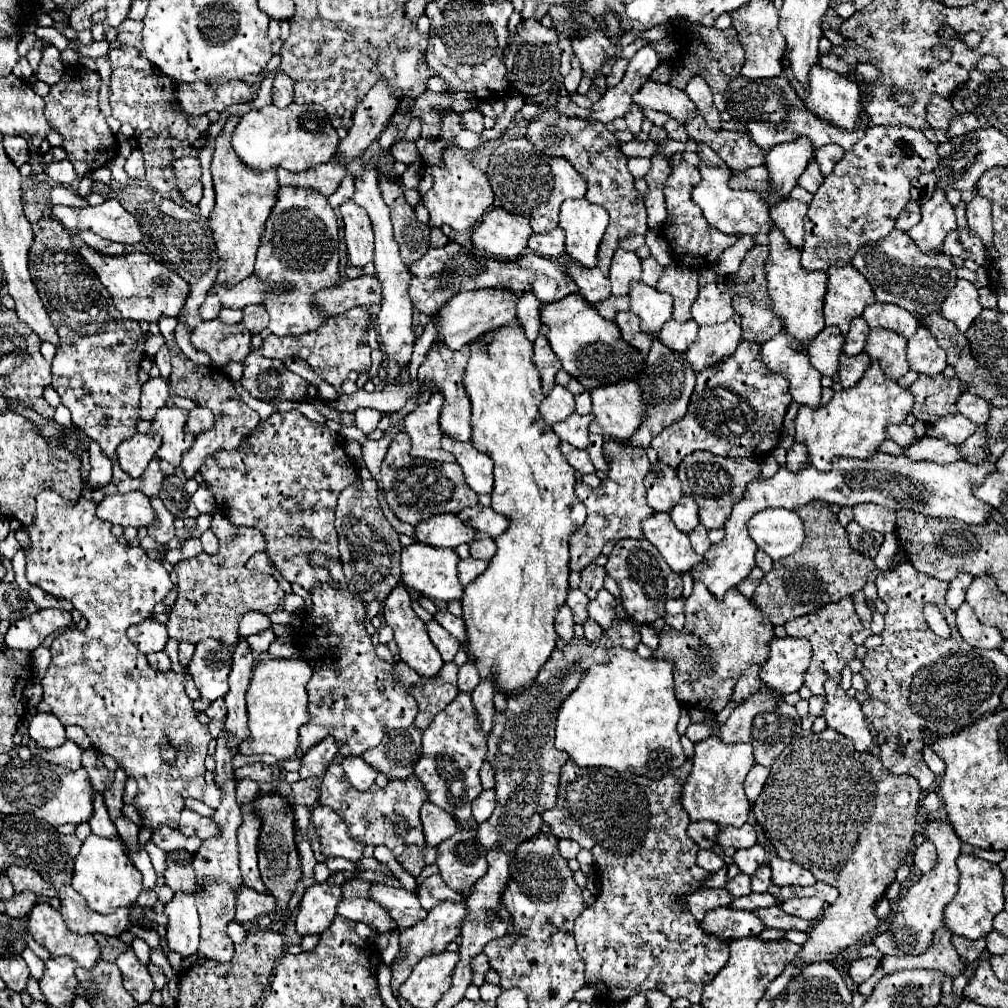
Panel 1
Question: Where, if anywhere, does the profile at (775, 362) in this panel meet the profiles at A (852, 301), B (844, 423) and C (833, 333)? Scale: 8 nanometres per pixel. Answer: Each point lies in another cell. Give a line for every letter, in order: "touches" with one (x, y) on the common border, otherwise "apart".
A: apart
B: touches (810, 407)
C: touches (811, 364)

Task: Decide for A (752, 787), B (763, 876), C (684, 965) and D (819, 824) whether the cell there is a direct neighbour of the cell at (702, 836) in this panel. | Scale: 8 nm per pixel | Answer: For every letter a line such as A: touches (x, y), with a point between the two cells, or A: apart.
A: apart
B: apart
C: touches (690, 836)
D: apart

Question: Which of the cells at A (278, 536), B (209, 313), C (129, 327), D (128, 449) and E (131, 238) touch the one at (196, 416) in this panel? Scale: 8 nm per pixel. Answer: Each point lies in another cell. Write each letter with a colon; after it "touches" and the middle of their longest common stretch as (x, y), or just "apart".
A: apart
B: apart
C: apart
D: apart
E: apart

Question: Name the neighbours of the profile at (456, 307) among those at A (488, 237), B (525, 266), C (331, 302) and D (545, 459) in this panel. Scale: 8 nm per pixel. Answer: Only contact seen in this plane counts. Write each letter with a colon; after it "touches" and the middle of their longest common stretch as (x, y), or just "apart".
A: apart
B: touches (476, 289)
C: apart
D: touches (492, 329)

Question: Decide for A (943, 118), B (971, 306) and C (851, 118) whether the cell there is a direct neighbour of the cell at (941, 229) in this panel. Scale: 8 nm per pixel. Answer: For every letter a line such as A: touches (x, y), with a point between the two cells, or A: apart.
A: apart
B: apart
C: apart

